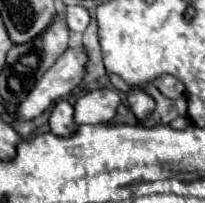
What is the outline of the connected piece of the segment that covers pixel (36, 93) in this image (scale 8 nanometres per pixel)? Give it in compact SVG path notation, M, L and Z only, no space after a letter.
M82 47L68 49L34 85L24 101L16 105L16 119L28 121L44 113L54 101L68 95L84 77L86 53Z

